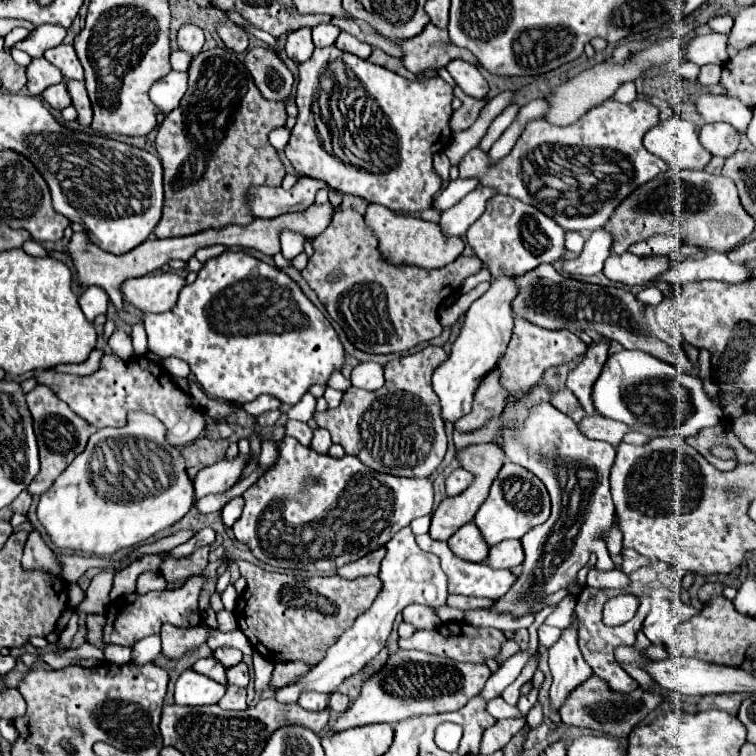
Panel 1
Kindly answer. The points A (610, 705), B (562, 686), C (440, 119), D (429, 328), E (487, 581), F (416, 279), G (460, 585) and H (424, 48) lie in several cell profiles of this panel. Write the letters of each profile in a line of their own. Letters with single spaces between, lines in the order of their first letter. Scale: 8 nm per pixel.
A
B
C
D F
E G
H

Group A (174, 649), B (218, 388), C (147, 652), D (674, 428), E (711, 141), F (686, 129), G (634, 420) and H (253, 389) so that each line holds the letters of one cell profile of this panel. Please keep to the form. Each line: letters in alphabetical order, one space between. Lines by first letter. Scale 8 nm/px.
A
B H
C
D G
E
F

